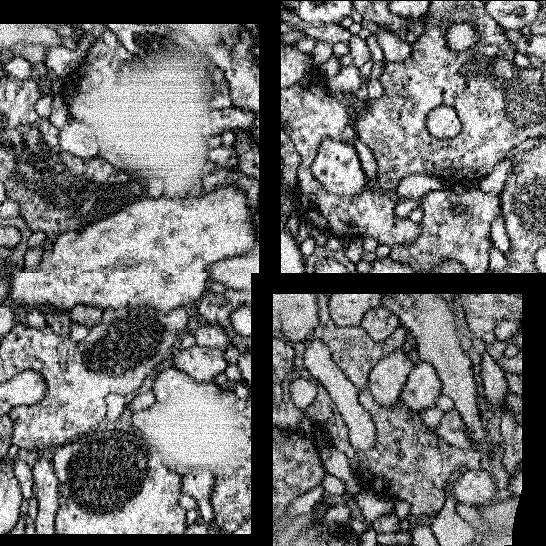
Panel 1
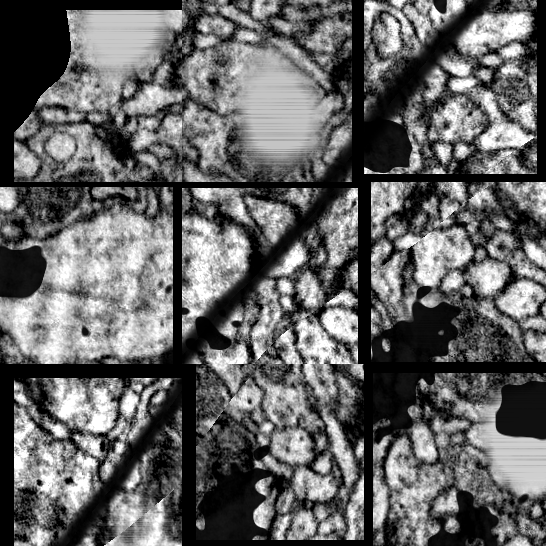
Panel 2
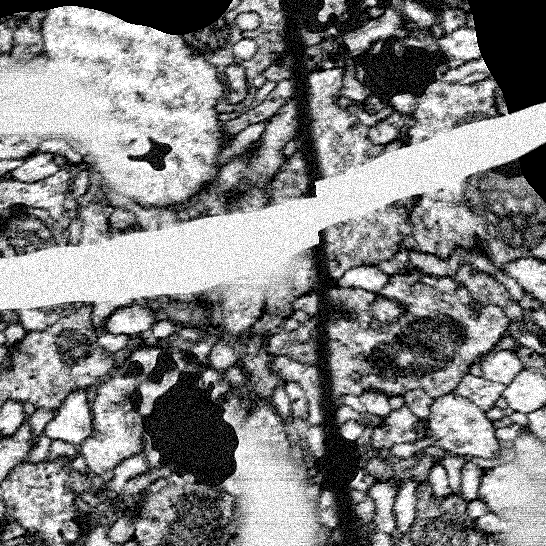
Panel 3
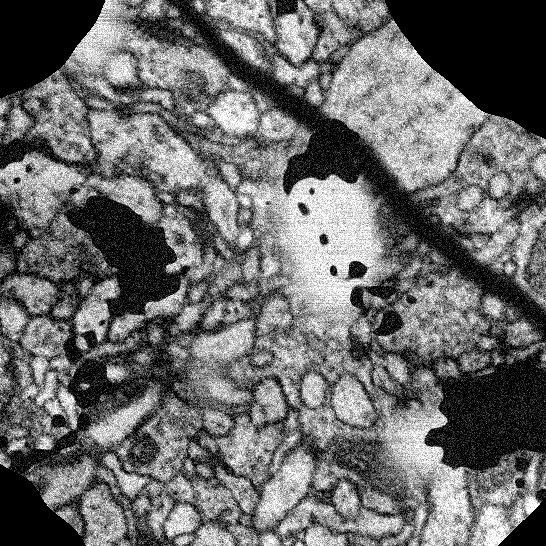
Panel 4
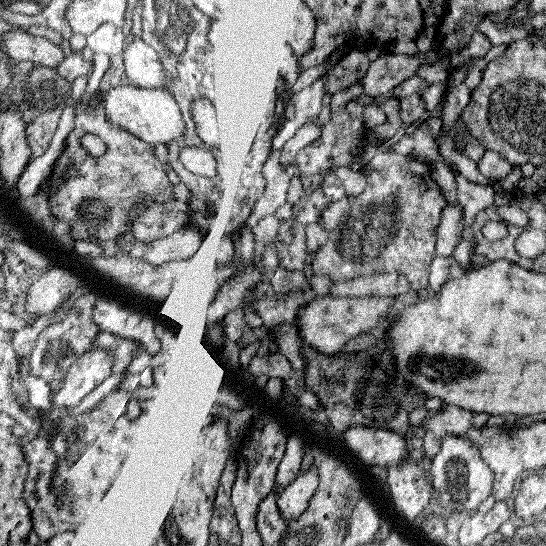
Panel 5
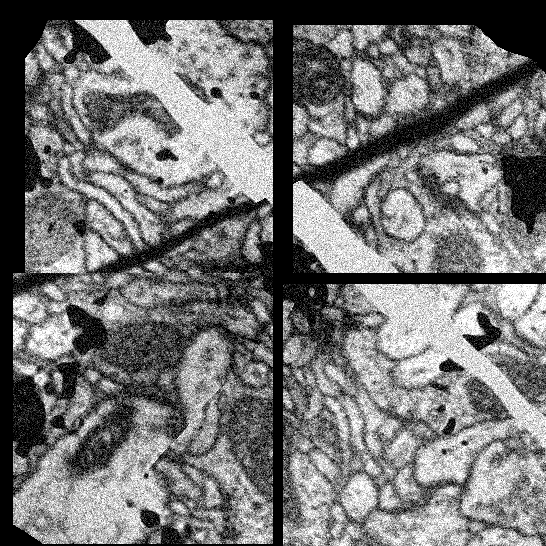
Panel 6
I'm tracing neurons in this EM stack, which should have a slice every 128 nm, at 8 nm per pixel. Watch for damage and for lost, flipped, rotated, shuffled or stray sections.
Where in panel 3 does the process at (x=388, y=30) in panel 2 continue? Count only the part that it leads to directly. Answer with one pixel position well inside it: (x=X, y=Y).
(x=483, y=289)

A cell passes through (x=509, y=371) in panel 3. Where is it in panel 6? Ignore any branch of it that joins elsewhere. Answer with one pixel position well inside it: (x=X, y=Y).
(x=470, y=326)

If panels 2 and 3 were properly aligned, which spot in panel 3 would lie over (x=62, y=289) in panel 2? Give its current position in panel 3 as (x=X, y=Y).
(x=125, y=70)

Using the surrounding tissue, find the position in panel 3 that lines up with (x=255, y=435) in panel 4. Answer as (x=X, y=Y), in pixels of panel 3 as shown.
(x=380, y=414)

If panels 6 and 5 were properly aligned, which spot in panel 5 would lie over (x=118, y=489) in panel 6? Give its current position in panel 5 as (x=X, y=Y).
(x=520, y=333)

